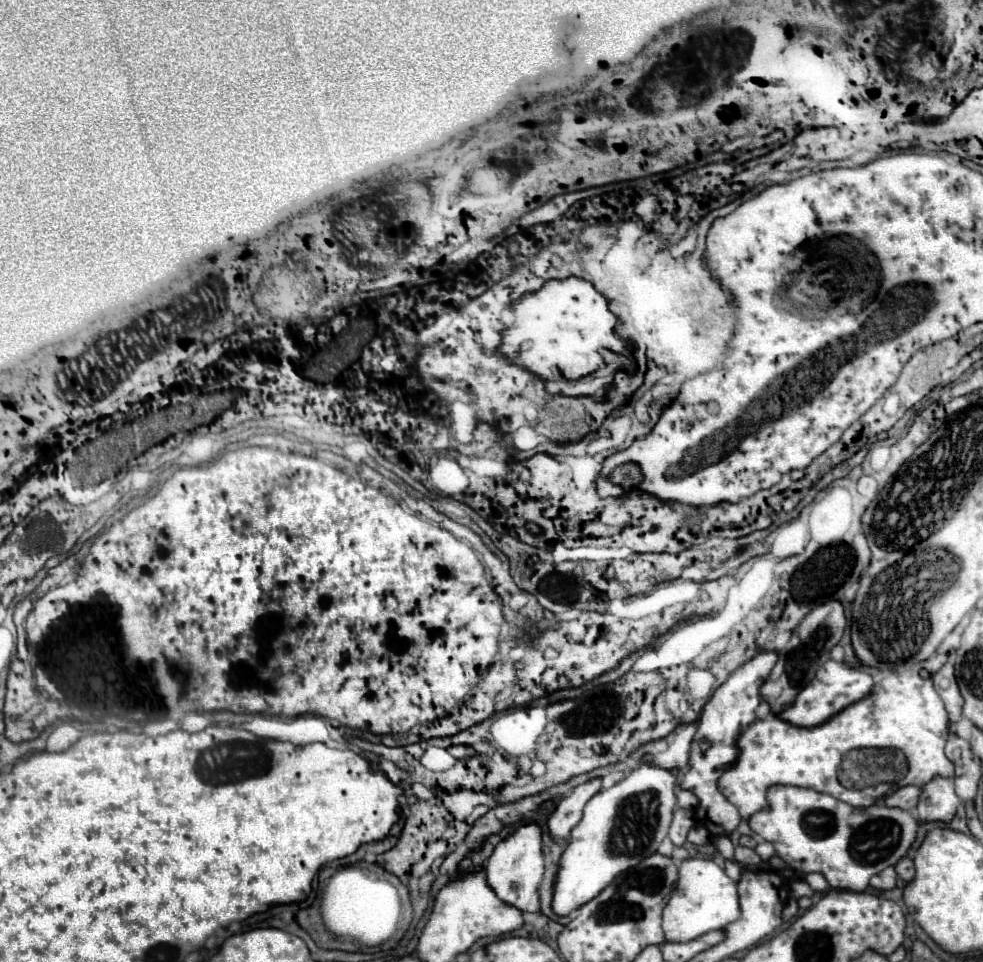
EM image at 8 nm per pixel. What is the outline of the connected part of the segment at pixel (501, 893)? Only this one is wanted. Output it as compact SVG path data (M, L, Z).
M536 821L522 823L512 835L500 841L486 861L486 877L488 885L496 891L496 895L518 907L522 913L538 913L540 911L540 895L538 887L544 875L544 855L542 855L542 827Z

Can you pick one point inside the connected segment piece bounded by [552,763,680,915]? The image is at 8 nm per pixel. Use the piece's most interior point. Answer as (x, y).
(621, 825)

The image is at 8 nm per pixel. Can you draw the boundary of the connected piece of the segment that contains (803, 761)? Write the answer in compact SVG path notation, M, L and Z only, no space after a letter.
M932 655L926 661L882 673L876 677L876 685L868 697L852 703L820 727L794 727L774 713L754 721L738 737L740 753L734 765L722 773L718 781L720 793L748 821L754 813L768 807L766 791L772 785L814 789L852 807L870 807L894 789L906 785L922 787L936 775L952 777L954 765L944 755L950 723L948 713L932 681L918 675L920 669L936 673L944 663L946 655Z

